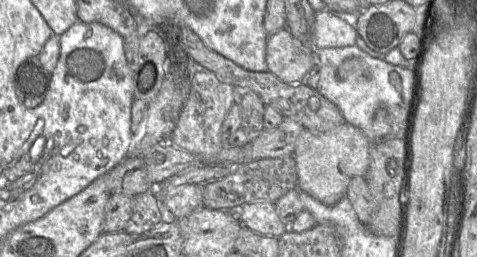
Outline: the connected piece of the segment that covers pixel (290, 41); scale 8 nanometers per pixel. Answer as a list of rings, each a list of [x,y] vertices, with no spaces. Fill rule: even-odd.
[[[288,29],[268,36],[268,72],[288,84],[299,84],[316,65],[316,53],[298,41]]]

